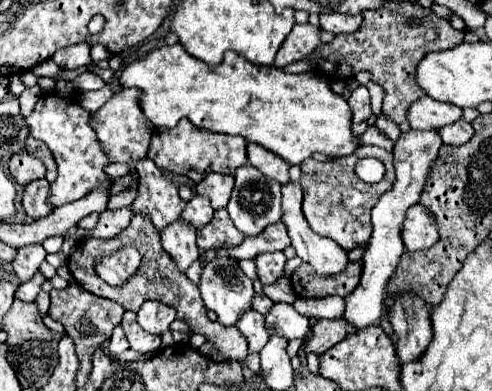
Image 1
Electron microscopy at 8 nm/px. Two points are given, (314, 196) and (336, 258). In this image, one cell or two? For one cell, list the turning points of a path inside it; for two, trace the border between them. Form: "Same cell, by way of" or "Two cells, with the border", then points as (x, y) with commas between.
Two cells, with the border (300, 182), (304, 194), (302, 209), (309, 226), (317, 234), (334, 240), (348, 253)

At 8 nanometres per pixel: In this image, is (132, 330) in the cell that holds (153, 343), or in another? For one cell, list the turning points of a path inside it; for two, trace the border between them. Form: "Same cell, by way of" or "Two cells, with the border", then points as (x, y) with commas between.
Same cell, by way of (140, 339)

